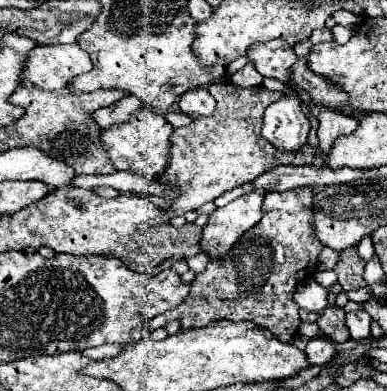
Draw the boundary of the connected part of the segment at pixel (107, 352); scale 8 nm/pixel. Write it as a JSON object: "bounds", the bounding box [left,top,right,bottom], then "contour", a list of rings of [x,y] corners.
{"bounds":[80,345,122,359],"contour":[[[102,345],[102,347],[92,347],[92,349],[84,349],[80,351],[80,355],[88,355],[90,359],[104,359],[104,357],[114,357],[118,355],[122,349],[122,345]]]}

